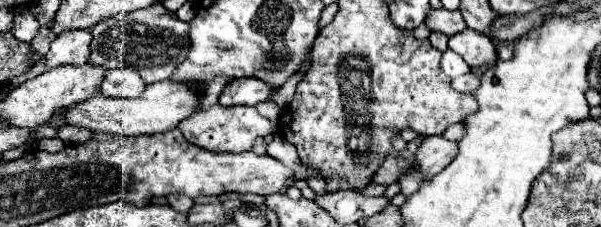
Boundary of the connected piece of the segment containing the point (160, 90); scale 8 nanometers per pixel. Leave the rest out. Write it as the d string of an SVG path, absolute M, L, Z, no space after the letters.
M154 82L148 84L142 96L138 98L106 98L92 96L80 104L74 104L64 112L66 124L88 128L90 132L106 132L112 136L140 136L140 134L158 134L170 128L176 128L180 120L192 114L192 106L196 106L196 98L192 98L192 90L184 90L184 86L176 86L176 82Z

